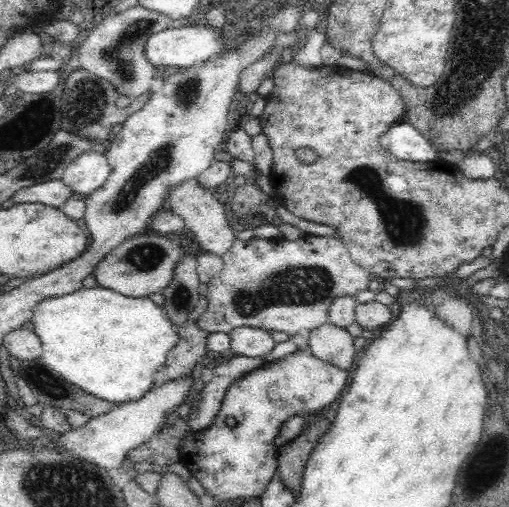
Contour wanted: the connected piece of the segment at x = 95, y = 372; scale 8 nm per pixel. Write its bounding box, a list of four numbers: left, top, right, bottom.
[31,287,179,404]

